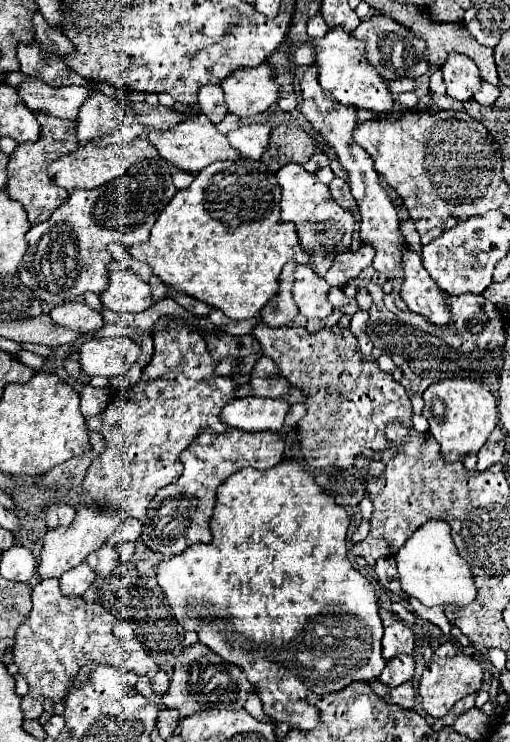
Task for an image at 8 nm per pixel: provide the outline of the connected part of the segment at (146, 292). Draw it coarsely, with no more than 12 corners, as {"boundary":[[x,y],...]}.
{"boundary":[[130,269],[112,271],[100,301],[118,313],[152,305],[152,287]]}

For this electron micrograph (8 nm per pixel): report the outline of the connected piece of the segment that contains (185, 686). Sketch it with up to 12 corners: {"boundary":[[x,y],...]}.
{"boundary":[[196,641],[160,695],[180,717],[238,709],[254,689],[236,665]]}

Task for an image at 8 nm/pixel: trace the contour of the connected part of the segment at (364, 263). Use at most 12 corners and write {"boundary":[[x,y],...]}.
{"boundary":[[374,247],[340,253],[324,275],[330,287],[344,287],[374,259]]}

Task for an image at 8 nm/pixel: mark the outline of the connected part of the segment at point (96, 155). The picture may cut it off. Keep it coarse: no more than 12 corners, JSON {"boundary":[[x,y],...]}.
{"boundary":[[146,139],[86,143],[52,161],[66,191],[94,189],[156,157]]}

